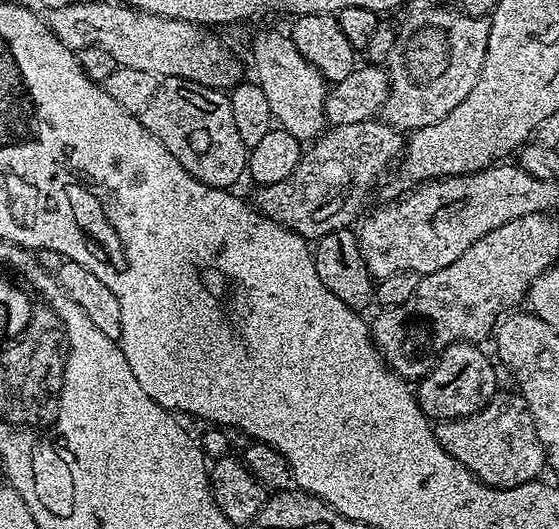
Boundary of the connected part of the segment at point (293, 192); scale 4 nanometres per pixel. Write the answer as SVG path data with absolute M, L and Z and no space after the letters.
M381 118L368 119L360 124L338 124L330 128L315 144L317 149L313 156L317 159L317 168L308 168L307 163L300 162L282 181L258 187L253 200L251 199L252 207L266 220L274 220L276 224L306 238L320 238L337 229L348 229L353 224L352 220L356 221L362 215L361 203L368 198L377 179L392 166L393 159L396 156L398 159L403 152L402 133Z

